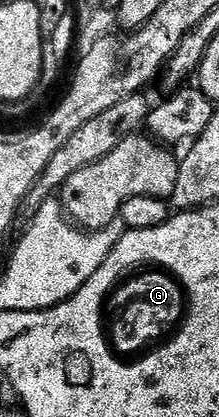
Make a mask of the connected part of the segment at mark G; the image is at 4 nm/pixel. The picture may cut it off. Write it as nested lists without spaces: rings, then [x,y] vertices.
[[[152,264],[152,268],[144,268],[144,272],[132,272],[132,276],[116,276],[112,280],[104,298],[95,301],[100,307],[100,317],[94,321],[98,338],[104,342],[104,352],[112,356],[112,361],[120,364],[120,368],[136,368],[136,364],[144,364],[144,360],[152,360],[152,356],[160,356],[164,348],[172,348],[180,336],[184,336],[184,328],[190,327],[192,321],[192,291],[180,277],[176,268],[168,268],[168,264]]]

